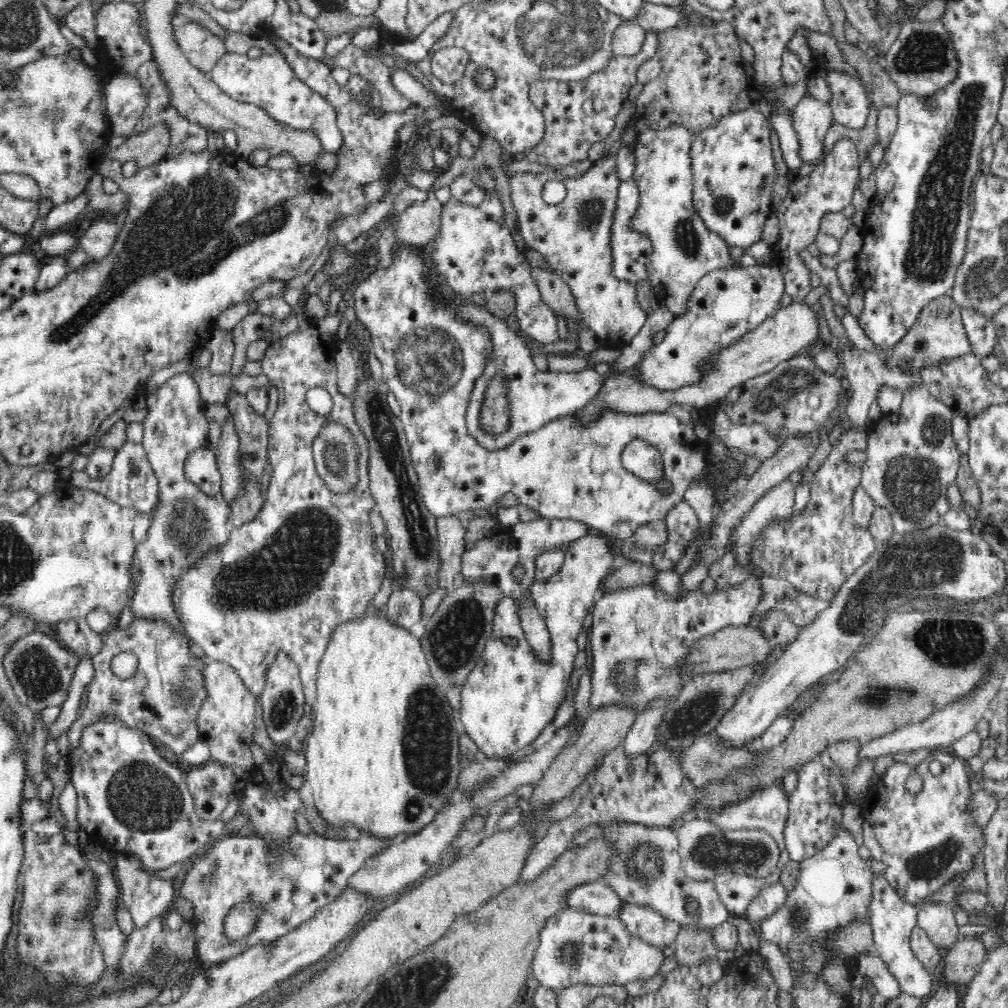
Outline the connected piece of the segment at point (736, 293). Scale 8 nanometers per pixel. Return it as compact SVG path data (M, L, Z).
M771 264L720 268L708 272L697 282L692 292L689 312L682 317L674 317L664 330L667 333L664 340L660 344L654 344L631 372L643 384L662 390L698 384L706 360L710 360L719 348L728 348L774 315L780 308L784 292L784 277Z

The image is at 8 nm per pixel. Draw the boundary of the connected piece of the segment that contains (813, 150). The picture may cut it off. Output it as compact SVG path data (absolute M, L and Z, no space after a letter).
M810 95L792 108L792 126L799 138L799 157L803 164L816 164L824 154L824 138L834 120L829 102Z

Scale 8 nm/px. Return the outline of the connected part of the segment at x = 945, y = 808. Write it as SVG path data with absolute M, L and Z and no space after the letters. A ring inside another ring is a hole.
M936 750L933 754L915 768L922 777L922 790L918 794L910 794L906 790L906 779L912 774L912 767L908 763L899 761L889 766L883 777L871 787L867 798L863 799L861 817L864 821L864 845L872 853L871 859L886 865L885 879L898 893L900 898L913 905L940 890L952 877L968 874L974 869L976 856L984 852L984 828L978 827L972 817L972 793L970 789L970 769L966 761L954 756L951 751ZM930 762L940 762L942 772L932 774Z

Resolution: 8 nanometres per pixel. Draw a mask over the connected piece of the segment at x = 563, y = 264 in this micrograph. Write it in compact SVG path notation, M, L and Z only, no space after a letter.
M606 154L596 160L582 178L559 176L566 187L566 197L558 204L548 204L542 200L542 190L544 184L554 178L557 174L552 170L520 172L508 178L510 198L517 214L516 229L525 244L540 252L548 266L568 283L583 322L596 333L601 347L622 352L646 324L647 314L638 303L636 284L618 280L613 275L610 228L621 183L616 172L616 158Z

